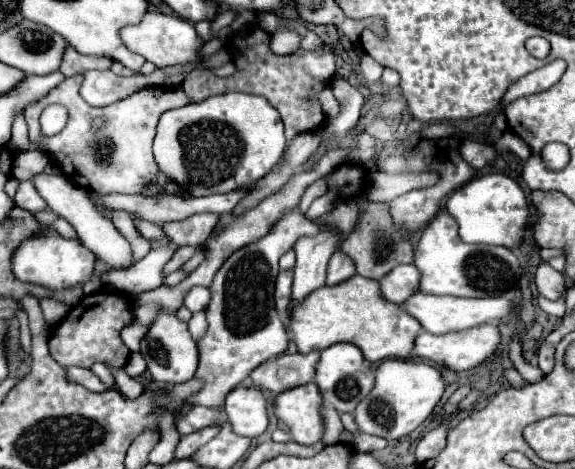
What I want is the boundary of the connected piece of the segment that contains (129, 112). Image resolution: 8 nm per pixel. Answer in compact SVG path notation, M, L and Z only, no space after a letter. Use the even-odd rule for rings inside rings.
M71 76L61 86L57 86L47 98L61 98L61 104L69 112L67 126L55 134L57 136L57 158L55 164L61 166L63 174L75 184L95 190L101 194L119 192L119 194L137 194L145 186L157 180L157 164L153 158L153 138L155 126L163 112L171 108L181 108L189 104L189 98L181 88L165 88L153 86L141 92L135 92L119 102L113 102L103 108L89 106L79 96L79 84L83 76ZM95 116L107 116L109 126L101 132L91 130L91 120Z

